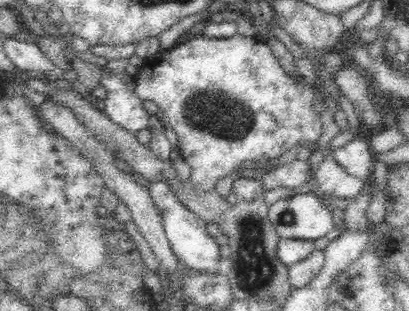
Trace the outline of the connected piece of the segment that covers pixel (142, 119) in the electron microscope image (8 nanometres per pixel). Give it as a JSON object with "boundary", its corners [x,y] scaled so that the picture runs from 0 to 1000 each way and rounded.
{"boundary":[[[262,219],[249,235],[242,277],[259,286],[254,357],[267,383],[306,418],[323,428],[352,424],[362,412],[364,367],[350,347],[347,322],[301,267],[301,241],[271,238]]]}

